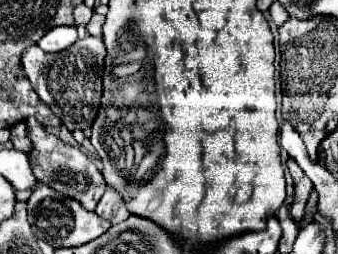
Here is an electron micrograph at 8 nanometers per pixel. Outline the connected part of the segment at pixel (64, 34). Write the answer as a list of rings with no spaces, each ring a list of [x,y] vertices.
[[[54,27],[50,29],[40,41],[38,41],[38,47],[46,53],[58,53],[70,45],[74,45],[78,39],[78,33],[76,33],[76,27]]]

